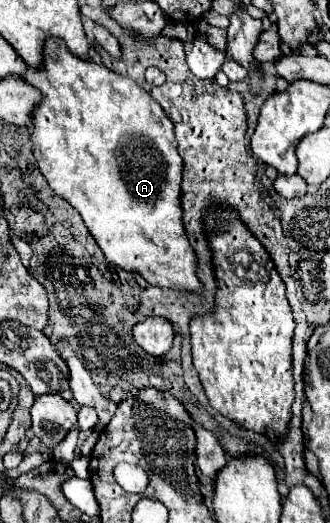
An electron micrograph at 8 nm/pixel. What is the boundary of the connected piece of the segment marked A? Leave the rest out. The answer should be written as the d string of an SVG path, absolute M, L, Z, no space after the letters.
M48 38L46 44L44 44L44 66L42 68L30 68L22 74L22 80L30 86L34 86L36 90L40 90L42 94L42 100L38 102L38 106L34 108L32 112L32 134L30 134L30 140L32 140L32 154L34 158L38 160L38 168L40 172L44 174L44 178L48 180L48 186L54 190L54 192L60 192L60 196L72 204L84 224L88 226L90 234L94 236L98 246L101 248L106 260L114 266L120 266L124 270L130 270L130 272L138 272L146 282L154 284L154 286L160 286L160 288L180 288L180 290L186 290L186 292L202 292L202 284L196 276L196 254L186 238L186 232L184 232L184 224L182 224L182 208L180 208L180 184L182 184L182 158L178 156L178 150L176 150L176 138L174 138L174 124L170 122L170 118L166 116L166 112L162 110L162 106L158 106L158 102L152 100L152 96L142 90L136 82L132 82L130 78L126 76L120 76L112 70L108 70L106 66L102 64L96 64L92 60L82 60L78 58L76 54L72 54L66 46L64 46L64 40L58 40L58 38Z

